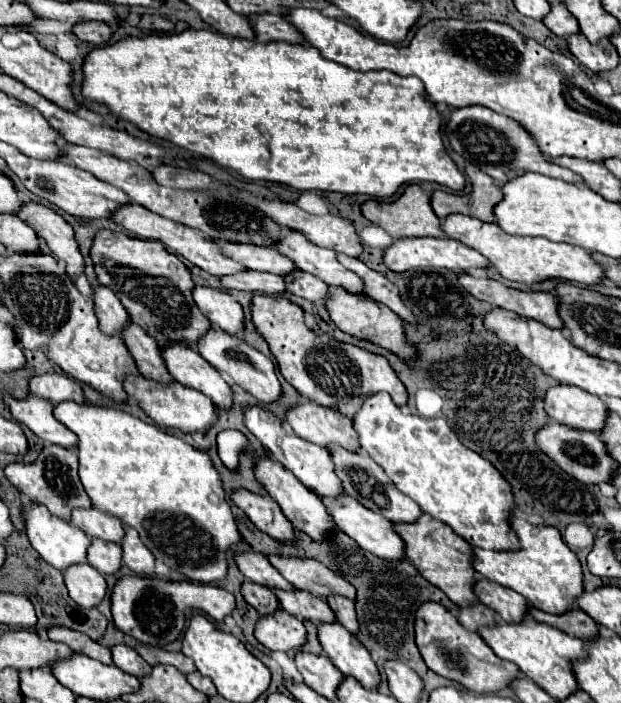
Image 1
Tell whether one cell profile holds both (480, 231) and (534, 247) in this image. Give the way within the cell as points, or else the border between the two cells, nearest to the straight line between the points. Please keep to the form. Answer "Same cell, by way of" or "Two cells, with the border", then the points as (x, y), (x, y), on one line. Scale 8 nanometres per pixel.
Same cell, by way of (505, 248)

